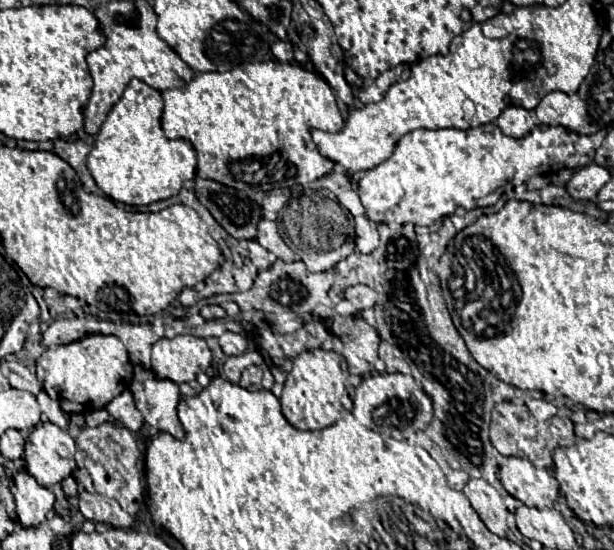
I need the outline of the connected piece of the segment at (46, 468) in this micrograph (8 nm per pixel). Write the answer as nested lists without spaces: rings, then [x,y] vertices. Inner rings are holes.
[[[45,422],[31,430],[25,444],[25,472],[41,486],[51,488],[75,470],[75,440],[59,426]]]

